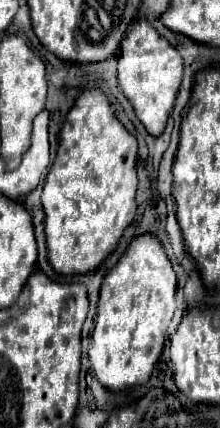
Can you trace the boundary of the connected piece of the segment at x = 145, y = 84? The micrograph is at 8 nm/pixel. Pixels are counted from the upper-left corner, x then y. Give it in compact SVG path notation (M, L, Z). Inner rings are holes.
M147 17L135 19L119 45L119 87L131 101L139 121L151 135L159 135L165 129L169 111L175 103L175 95L179 91L179 83L183 77L183 59L163 39Z

